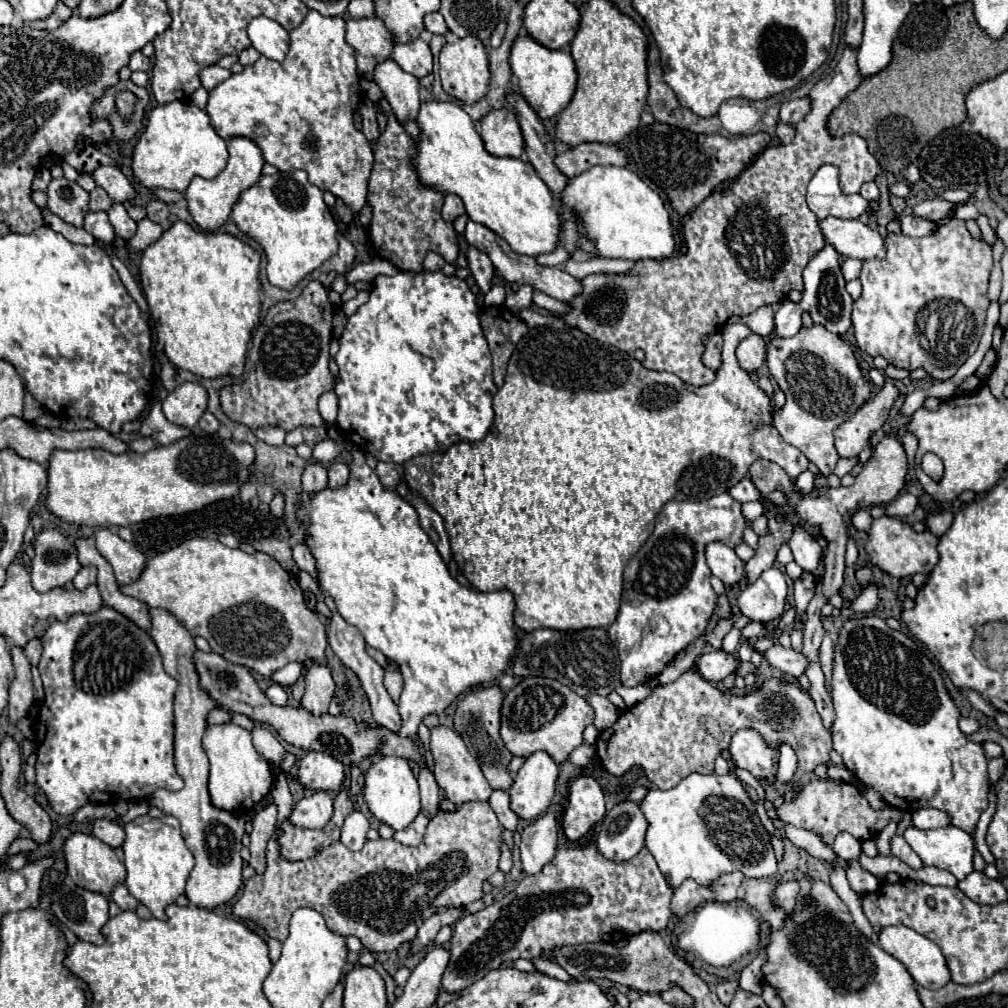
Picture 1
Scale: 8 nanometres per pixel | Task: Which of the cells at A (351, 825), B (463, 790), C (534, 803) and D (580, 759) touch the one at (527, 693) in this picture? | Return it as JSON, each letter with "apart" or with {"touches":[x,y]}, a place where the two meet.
{"A":"apart","B":"apart","C":{"touches":[546,753]},"D":{"touches":[574,749]}}

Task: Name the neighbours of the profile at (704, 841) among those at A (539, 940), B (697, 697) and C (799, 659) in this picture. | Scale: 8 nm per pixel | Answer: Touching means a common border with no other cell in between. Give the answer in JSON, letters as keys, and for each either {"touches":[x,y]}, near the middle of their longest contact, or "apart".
{"A":{"touches":[658,867]},"B":{"touches":[682,779]},"C":"apart"}

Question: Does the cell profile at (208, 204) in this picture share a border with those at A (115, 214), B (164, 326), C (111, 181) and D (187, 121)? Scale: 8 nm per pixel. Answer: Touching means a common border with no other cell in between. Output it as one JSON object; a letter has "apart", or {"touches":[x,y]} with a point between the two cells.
{"A":"apart","B":{"touches":[209,230]},"C":"apart","D":{"touches":[215,175]}}

